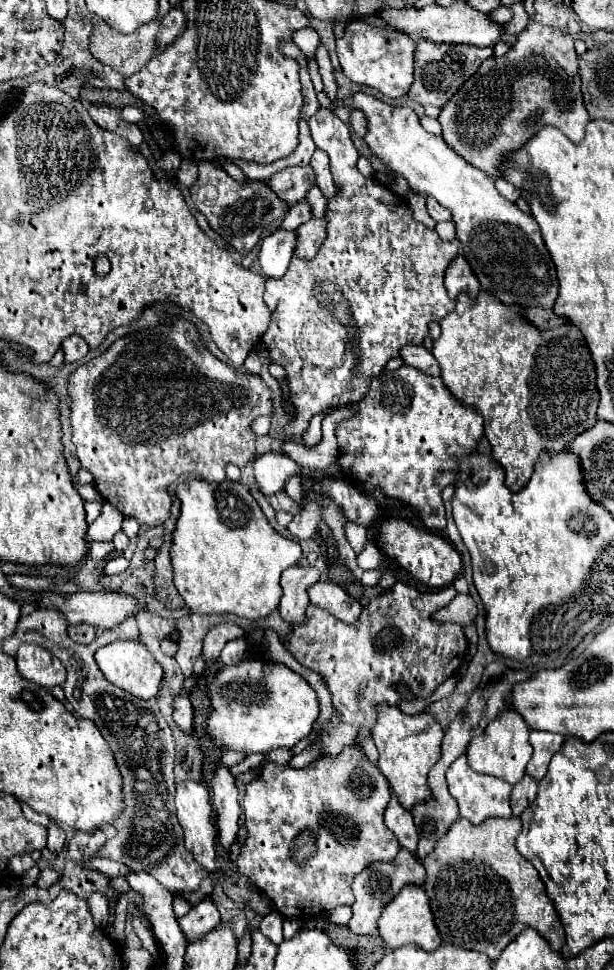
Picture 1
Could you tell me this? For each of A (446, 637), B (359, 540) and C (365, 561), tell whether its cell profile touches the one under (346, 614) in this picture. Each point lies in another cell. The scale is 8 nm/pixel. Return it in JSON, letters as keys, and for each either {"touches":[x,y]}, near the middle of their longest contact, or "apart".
{"A":{"touches":[334,615]},"B":"apart","C":"apart"}

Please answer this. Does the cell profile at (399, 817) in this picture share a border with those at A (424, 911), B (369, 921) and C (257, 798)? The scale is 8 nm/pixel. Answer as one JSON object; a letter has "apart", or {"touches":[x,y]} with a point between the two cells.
{"A":"apart","B":{"touches":[407,849]},"C":{"touches":[386,824]}}

